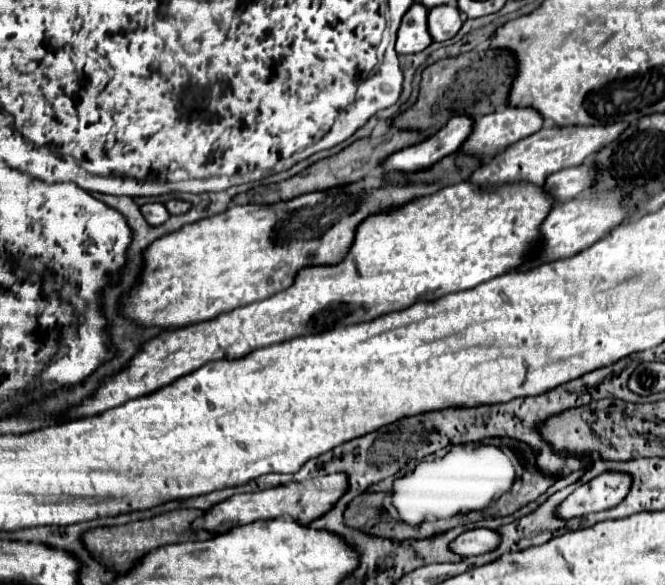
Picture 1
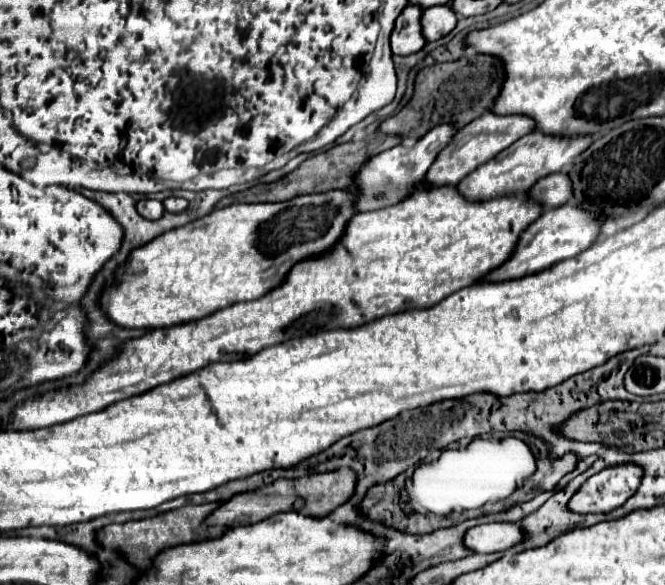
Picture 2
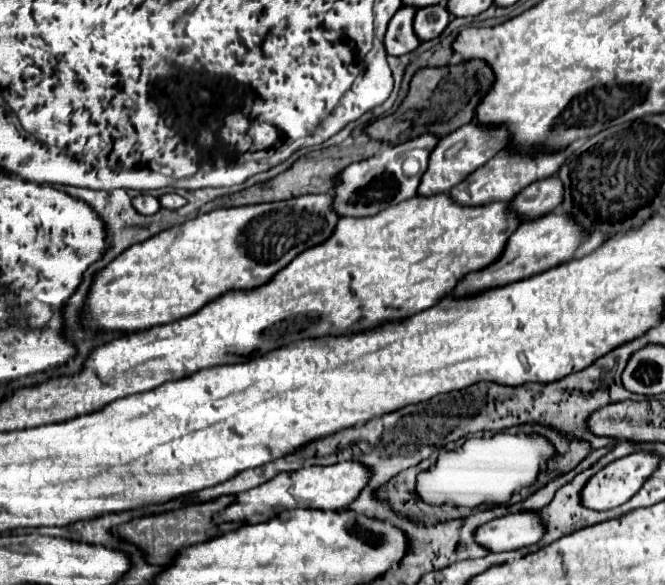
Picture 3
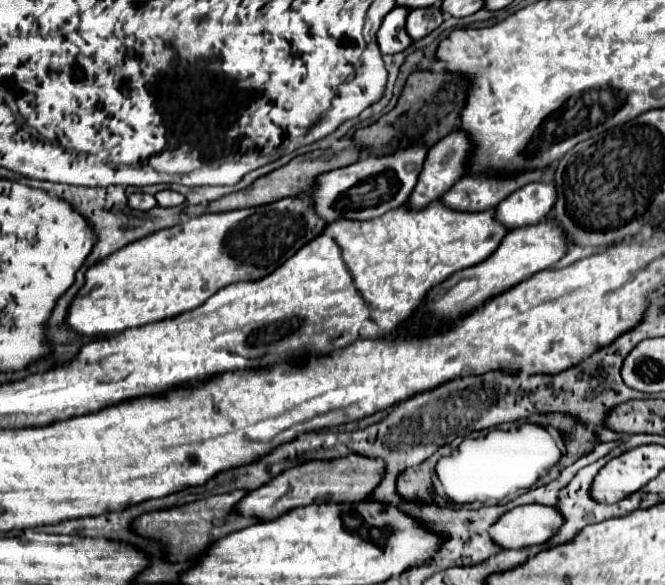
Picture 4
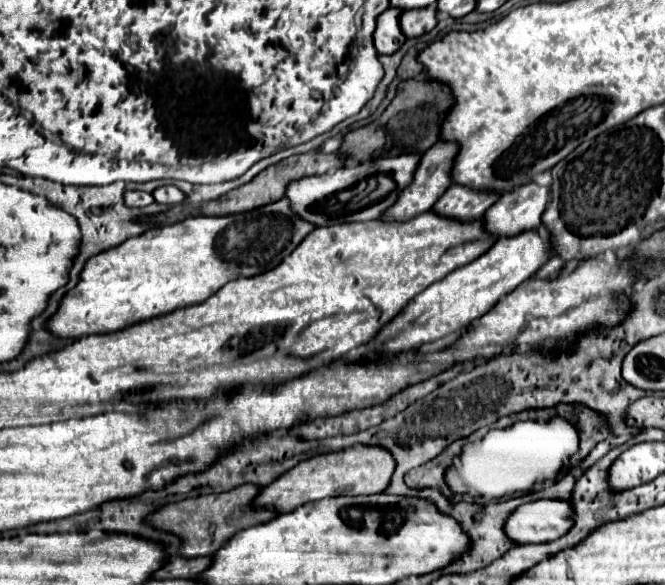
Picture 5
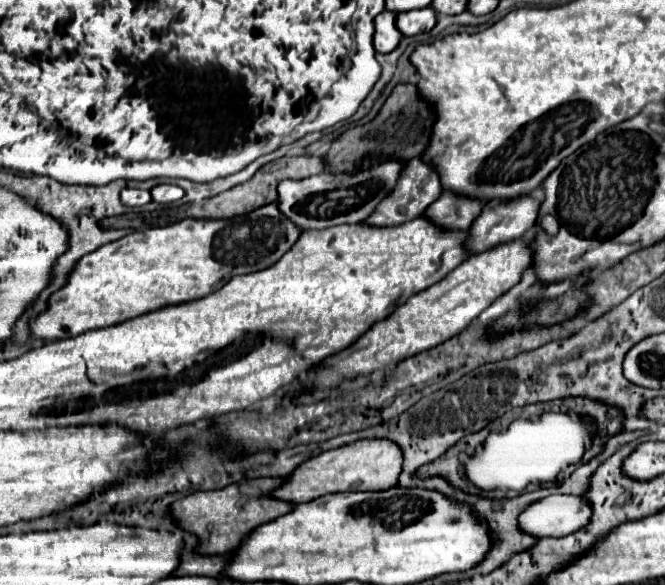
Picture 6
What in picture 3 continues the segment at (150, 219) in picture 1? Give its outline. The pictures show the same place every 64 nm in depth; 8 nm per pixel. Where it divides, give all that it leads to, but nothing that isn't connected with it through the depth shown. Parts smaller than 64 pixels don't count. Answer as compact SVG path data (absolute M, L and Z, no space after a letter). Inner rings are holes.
M140 194L140 196L136 196L136 198L132 200L132 204L134 204L134 208L136 208L140 214L144 214L144 216L152 216L152 214L156 214L156 210L160 210L158 198L154 198L154 196L150 196L150 194Z

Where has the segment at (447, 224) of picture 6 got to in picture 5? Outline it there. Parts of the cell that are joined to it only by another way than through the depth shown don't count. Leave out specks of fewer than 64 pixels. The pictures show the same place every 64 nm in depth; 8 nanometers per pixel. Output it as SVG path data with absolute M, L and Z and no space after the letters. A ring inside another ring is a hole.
M452 184L432 210L458 220L474 220L484 216L484 212L498 198L500 196L496 196L496 192L472 192L472 188L460 188L460 184Z

